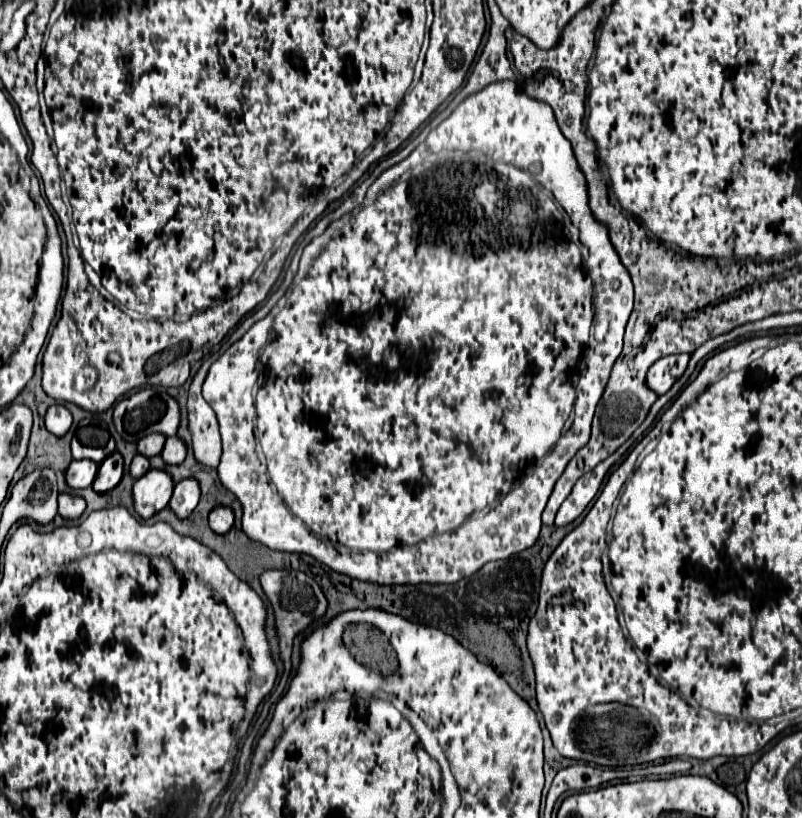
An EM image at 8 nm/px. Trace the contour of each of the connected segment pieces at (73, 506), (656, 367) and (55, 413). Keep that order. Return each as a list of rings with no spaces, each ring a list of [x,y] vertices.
[[[69,493],[59,495],[59,513],[65,519],[77,519],[77,517],[81,517],[83,511],[85,511],[85,499],[83,497],[69,495]]]
[[[669,355],[653,363],[647,379],[649,387],[653,387],[657,395],[667,393],[673,387],[673,383],[685,373],[685,367],[689,365],[689,357],[691,355]]]
[[[51,405],[47,409],[47,415],[45,415],[45,425],[53,435],[57,435],[57,437],[65,435],[69,431],[69,427],[71,427],[69,409],[63,407],[63,405]]]

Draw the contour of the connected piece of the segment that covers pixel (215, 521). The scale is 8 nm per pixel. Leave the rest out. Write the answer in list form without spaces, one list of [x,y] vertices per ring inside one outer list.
[[[217,505],[217,507],[209,513],[209,527],[211,527],[215,533],[223,535],[223,533],[227,533],[227,531],[231,529],[231,525],[233,525],[233,509],[231,509],[231,507],[227,507],[227,505]]]

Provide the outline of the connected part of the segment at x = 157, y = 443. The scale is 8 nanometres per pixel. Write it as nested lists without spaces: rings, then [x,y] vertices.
[[[151,433],[147,437],[143,437],[139,443],[137,443],[137,449],[139,453],[147,455],[147,457],[153,457],[153,455],[159,455],[161,449],[165,445],[165,435],[159,435],[159,433]]]

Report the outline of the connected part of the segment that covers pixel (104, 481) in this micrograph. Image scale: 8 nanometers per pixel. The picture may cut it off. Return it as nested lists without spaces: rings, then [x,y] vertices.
[[[115,451],[113,455],[109,455],[109,459],[105,459],[99,465],[99,473],[93,483],[93,491],[107,493],[117,487],[121,477],[123,477],[123,457],[121,457],[121,453]]]

